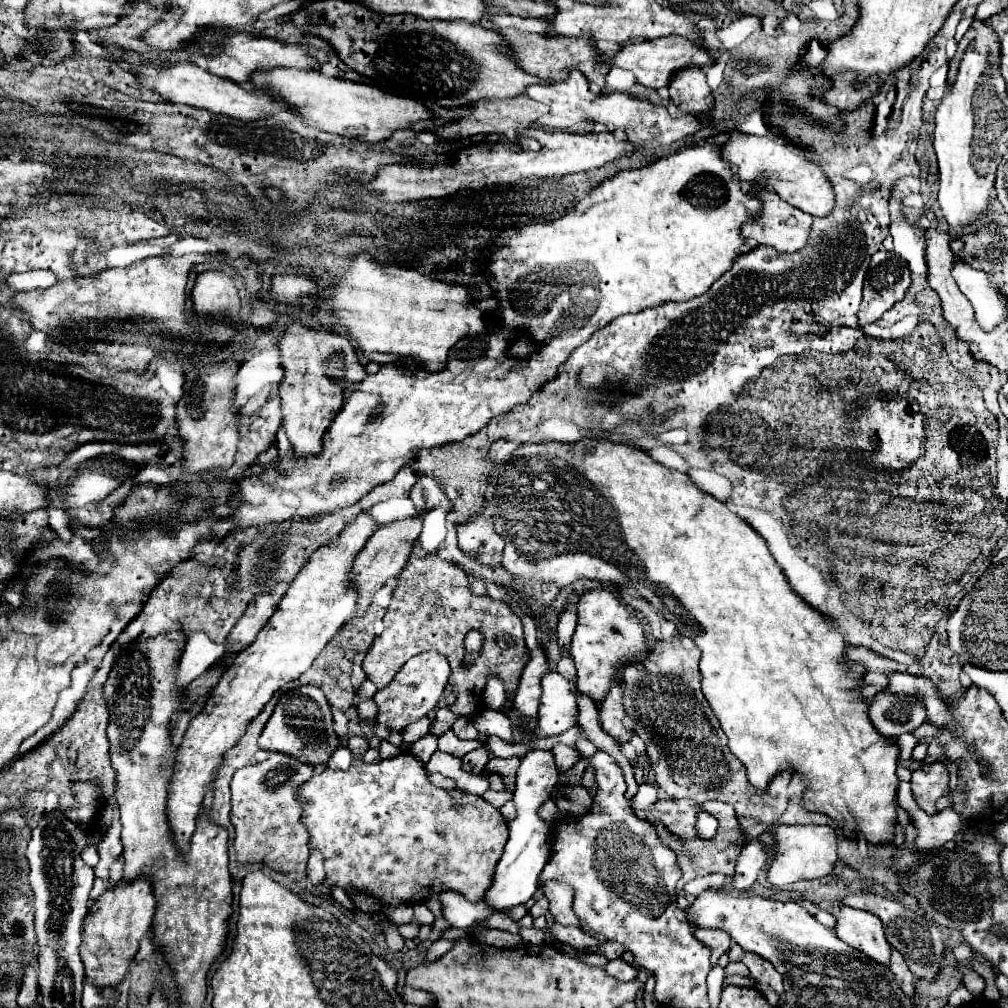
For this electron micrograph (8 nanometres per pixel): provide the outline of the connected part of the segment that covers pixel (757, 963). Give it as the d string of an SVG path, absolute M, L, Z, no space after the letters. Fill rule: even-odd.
M736 943L730 947L730 953L728 953L728 955L730 955L730 961L740 961L740 963L744 963L744 965L748 967L748 971L750 971L750 975L752 975L754 981L770 985L778 995L784 993L782 975L774 969L772 963L768 963L766 959L762 959L762 957L756 955L756 953L744 951L744 949L742 949L740 945L736 945Z

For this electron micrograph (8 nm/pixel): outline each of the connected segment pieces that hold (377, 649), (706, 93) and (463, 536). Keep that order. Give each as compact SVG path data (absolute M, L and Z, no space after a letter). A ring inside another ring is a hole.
M418 543L412 549L412 555L400 573L400 583L394 589L392 601L384 615L384 631L372 641L366 651L366 659L362 661L362 669L366 677L378 687L386 687L388 681L398 673L398 669L414 655L436 649L442 653L450 667L450 683L438 707L448 707L452 713L460 717L470 717L482 705L482 691L486 687L486 677L498 675L506 685L506 693L512 695L518 687L518 679L528 661L528 651L522 633L522 621L518 615L510 611L504 601L496 601L492 597L472 595L468 589L468 575L454 563L442 561L436 555L420 553ZM476 629L486 637L482 660L477 660L477 668L464 671L460 667L464 659L464 635ZM448 695L456 695L456 703L448 705Z
M700 67L678 69L668 85L670 99L686 113L702 113L712 109L712 91Z
M484 513L460 523L456 529L458 547L466 555L500 555L504 551L504 539L494 533L494 525Z

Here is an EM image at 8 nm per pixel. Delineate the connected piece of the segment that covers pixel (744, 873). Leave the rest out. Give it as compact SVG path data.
M752 841L752 845L746 845L738 857L732 885L736 889L748 889L752 883L756 883L758 873L768 865L768 861L770 855L766 851L766 845L762 841Z

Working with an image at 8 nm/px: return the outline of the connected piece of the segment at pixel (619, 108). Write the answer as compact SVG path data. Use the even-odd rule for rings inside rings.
M570 71L566 79L562 81L550 81L546 85L530 85L526 87L526 95L534 101L540 101L550 107L550 113L544 115L538 125L548 125L548 127L570 127L582 119L592 119L598 123L604 123L608 131L614 129L624 129L628 133L630 143L640 145L640 147L662 147L670 145L678 139L684 139L686 135L696 133L702 125L694 121L692 115L686 115L682 119L672 119L664 107L652 105L648 101L634 99L624 93L612 93L612 95L598 95L590 91L588 79L580 71Z

